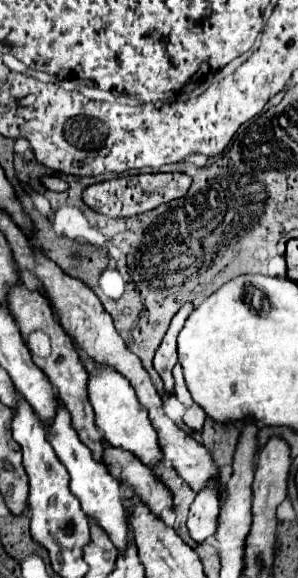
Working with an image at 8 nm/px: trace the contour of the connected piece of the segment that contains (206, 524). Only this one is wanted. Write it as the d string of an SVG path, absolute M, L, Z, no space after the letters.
M210 480L210 484L206 484L206 488L202 488L202 492L196 494L190 506L188 528L190 528L190 536L196 542L202 542L216 532L216 518L220 506L218 496L214 496L216 488L218 488L218 480Z

